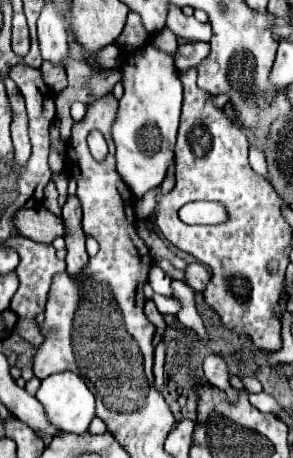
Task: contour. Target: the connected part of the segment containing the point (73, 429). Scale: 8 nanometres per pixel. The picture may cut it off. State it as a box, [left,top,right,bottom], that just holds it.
[36,371,96,433]

